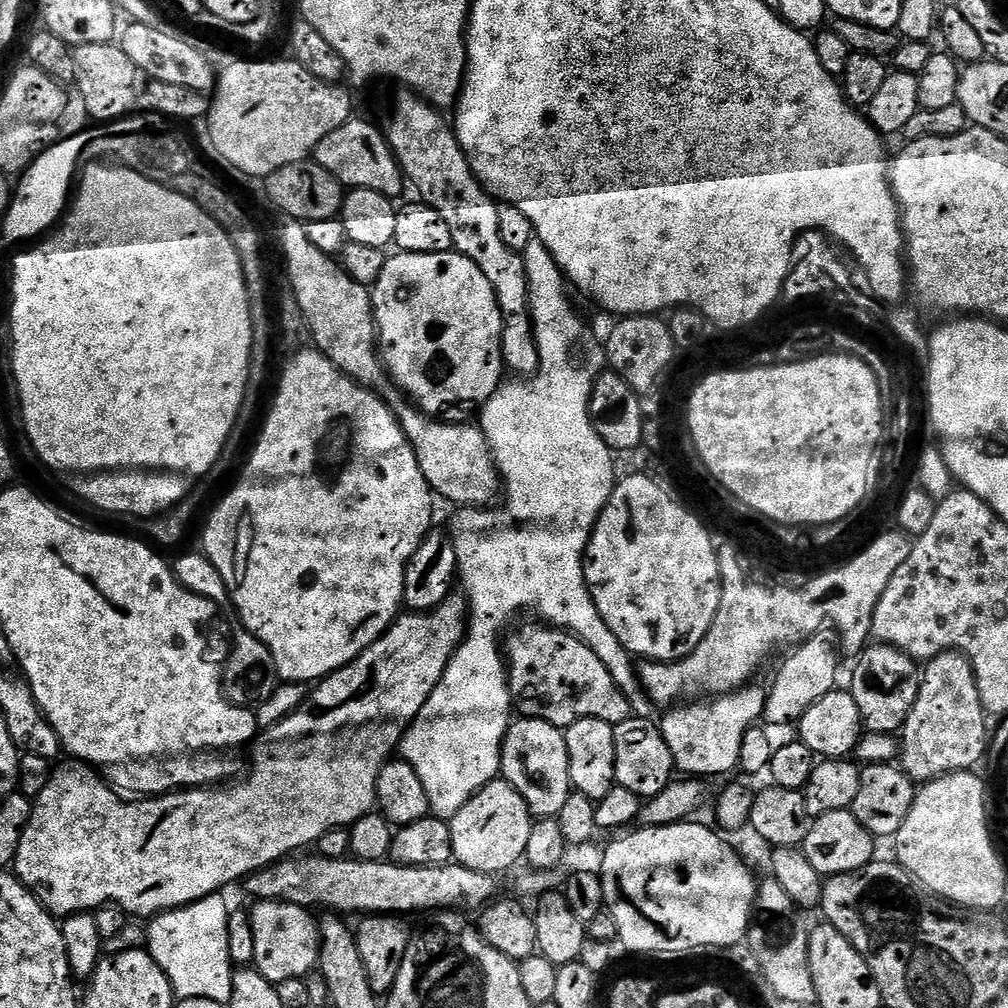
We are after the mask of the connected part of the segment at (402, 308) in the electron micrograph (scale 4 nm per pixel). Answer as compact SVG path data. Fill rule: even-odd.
M455 250L438 254L414 254L413 252L397 251L395 255L388 256L386 266L382 268L382 274L378 274L378 282L373 284L370 289L373 318L376 321L378 351L390 380L392 376L391 383L399 388L401 393L420 411L433 418L443 417L445 415L443 412L448 412L451 408L474 407L473 409L475 409L477 406L483 406L500 387L502 383L500 375L505 375L506 372L504 359L500 353L502 310L498 310L498 298L494 294L494 286L490 286L490 282L486 282L486 274L482 274L482 270L478 270L478 266L474 266L474 262L470 262L470 258L466 258L461 252Z

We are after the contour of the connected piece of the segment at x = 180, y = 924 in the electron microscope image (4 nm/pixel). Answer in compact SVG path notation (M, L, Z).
M223 895L207 896L193 904L175 908L147 921L146 951L158 962L177 1001L206 998L222 1006L232 1001L234 965L228 945L230 907Z

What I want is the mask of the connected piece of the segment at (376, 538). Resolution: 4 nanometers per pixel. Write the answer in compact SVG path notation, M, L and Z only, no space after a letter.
M300 350L295 353L296 356L284 368L284 373L280 376L280 385L276 388L276 397L272 400L272 409L268 412L268 417L262 420L264 428L264 440L260 440L260 448L256 448L256 460L252 460L252 472L248 472L248 476L244 476L244 484L240 484L240 488L236 488L236 492L232 492L232 496L228 496L228 500L223 500L224 508L220 508L220 512L207 513L208 525L204 528L204 545L202 551L208 560L218 570L218 574L222 574L222 582L226 582L228 587L228 595L230 597L231 607L236 607L236 612L240 615L239 623L247 628L252 635L258 637L260 641L265 644L270 650L270 654L276 663L276 674L281 681L284 682L319 682L324 677L337 672L339 668L351 662L354 658L358 658L373 644L375 640L382 636L392 625L393 620L401 615L402 605L404 603L404 571L410 562L412 555L418 550L418 546L426 538L428 532L433 531L434 524L432 524L432 500L434 501L434 493L429 488L426 478L422 474L422 470L418 466L418 458L414 454L414 450L410 446L410 442L406 438L406 434L402 430L402 426L396 421L396 416L393 414L391 408L379 395L376 396L371 387L363 384L357 384L355 380L351 380L345 372L339 372L334 366L334 362L330 362L322 355L319 350Z

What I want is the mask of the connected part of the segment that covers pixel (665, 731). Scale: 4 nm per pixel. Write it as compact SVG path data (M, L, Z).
M745 686L719 698L688 702L665 711L668 713L664 720L659 721L660 732L666 738L666 746L670 746L677 769L685 777L724 776L739 769L742 738L746 738L746 730L750 730L764 715L766 692L764 688L756 687Z

